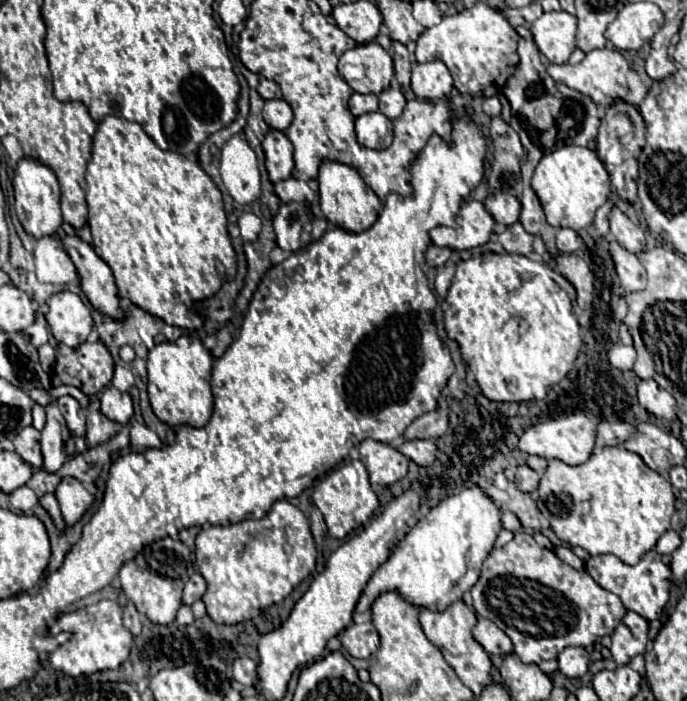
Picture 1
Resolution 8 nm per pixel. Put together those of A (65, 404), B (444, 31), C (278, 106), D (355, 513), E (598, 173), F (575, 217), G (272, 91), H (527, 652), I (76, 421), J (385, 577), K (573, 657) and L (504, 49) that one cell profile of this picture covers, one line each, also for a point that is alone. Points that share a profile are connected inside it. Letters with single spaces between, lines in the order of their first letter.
A I
B L
C
D
E F
G
H
J
K

